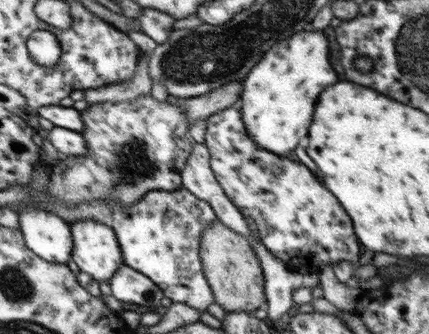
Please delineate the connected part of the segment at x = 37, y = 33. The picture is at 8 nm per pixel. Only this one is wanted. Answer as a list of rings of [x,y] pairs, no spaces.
[[[35,30],[28,37],[27,51],[40,66],[54,66],[63,53],[56,35],[46,30]]]

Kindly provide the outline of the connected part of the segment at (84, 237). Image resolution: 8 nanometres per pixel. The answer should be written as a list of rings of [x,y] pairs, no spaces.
[[[77,220],[70,225],[72,260],[94,280],[110,282],[124,264],[113,228],[94,220]]]

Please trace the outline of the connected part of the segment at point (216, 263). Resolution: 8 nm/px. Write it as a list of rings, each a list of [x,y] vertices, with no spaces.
[[[215,220],[200,237],[199,255],[203,273],[213,292],[214,302],[227,313],[254,313],[266,304],[263,270],[250,241]]]

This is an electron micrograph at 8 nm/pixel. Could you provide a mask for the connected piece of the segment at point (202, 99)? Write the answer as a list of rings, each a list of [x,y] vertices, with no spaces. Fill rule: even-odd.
[[[236,80],[197,97],[183,99],[168,95],[168,102],[185,110],[190,127],[196,120],[204,120],[220,110],[237,106],[243,91],[242,86],[242,81]]]

